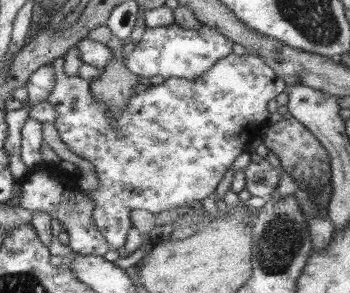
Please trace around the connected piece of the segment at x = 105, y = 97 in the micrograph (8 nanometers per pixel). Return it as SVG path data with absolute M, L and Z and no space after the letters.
M112 36L110 41L106 44L112 54L114 54L114 61L104 69L100 70L99 78L93 79L90 82L92 97L98 101L98 103L104 103L108 107L108 113L112 115L118 115L124 107L126 107L126 101L136 94L135 86L138 84L138 76L129 72L125 66L124 57L122 54L124 44L120 38Z

